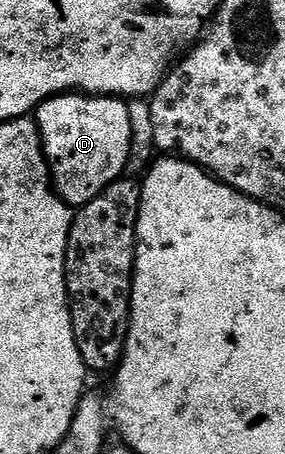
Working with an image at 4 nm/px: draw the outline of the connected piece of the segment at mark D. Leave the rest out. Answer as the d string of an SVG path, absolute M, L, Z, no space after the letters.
M69 91L49 97L34 111L56 194L69 207L90 203L111 181L125 176L131 149L128 104L127 100L118 97Z

